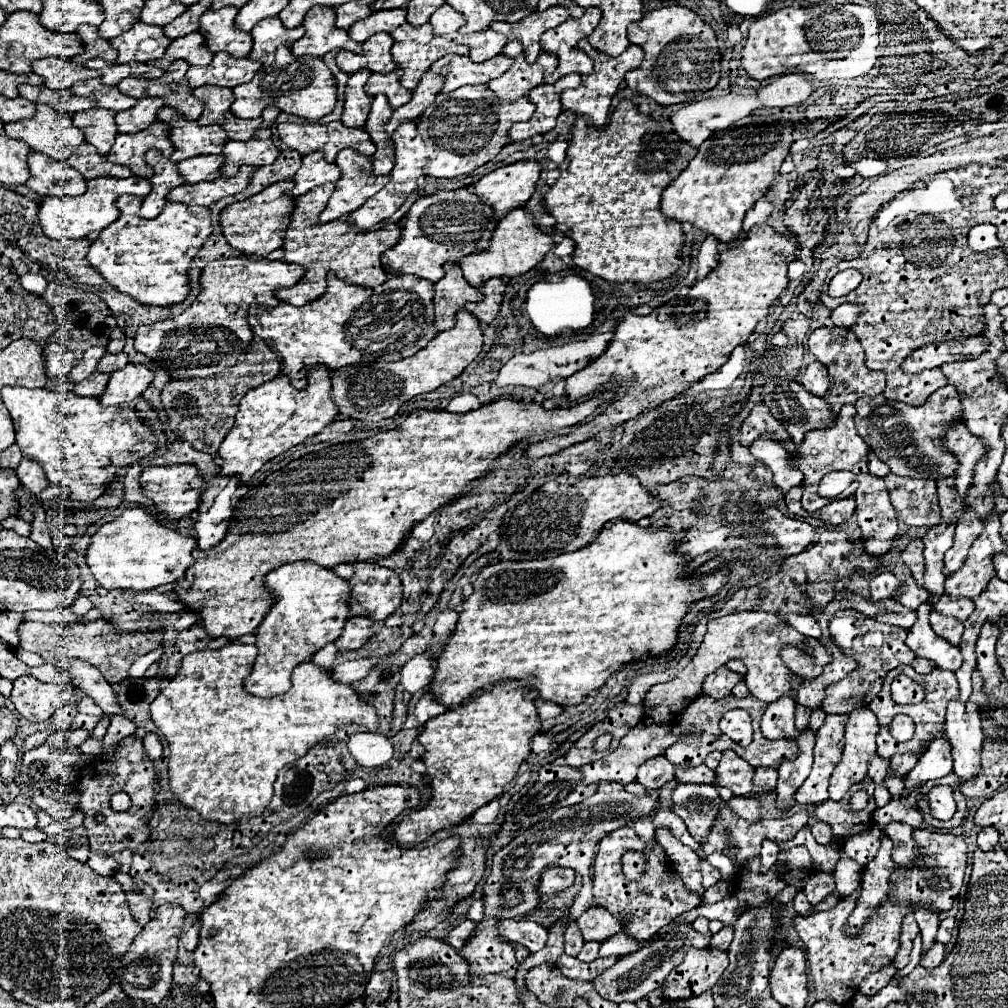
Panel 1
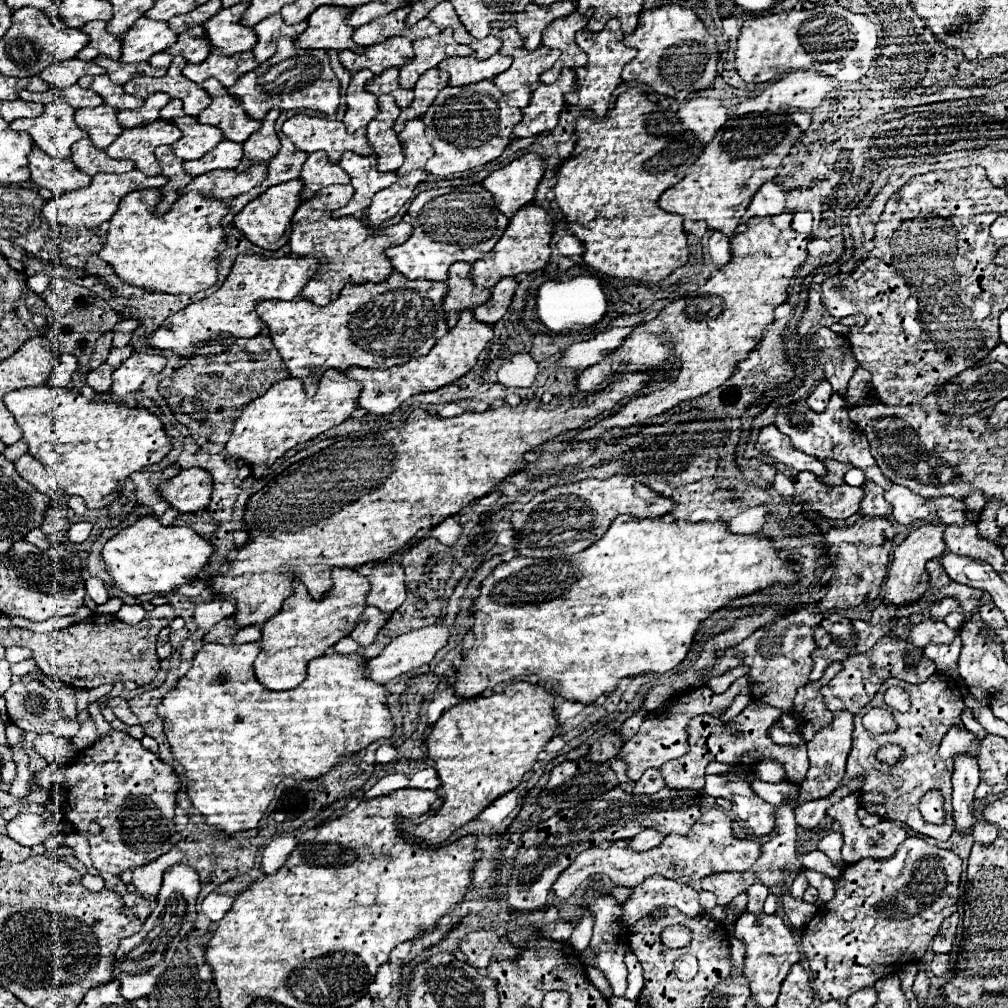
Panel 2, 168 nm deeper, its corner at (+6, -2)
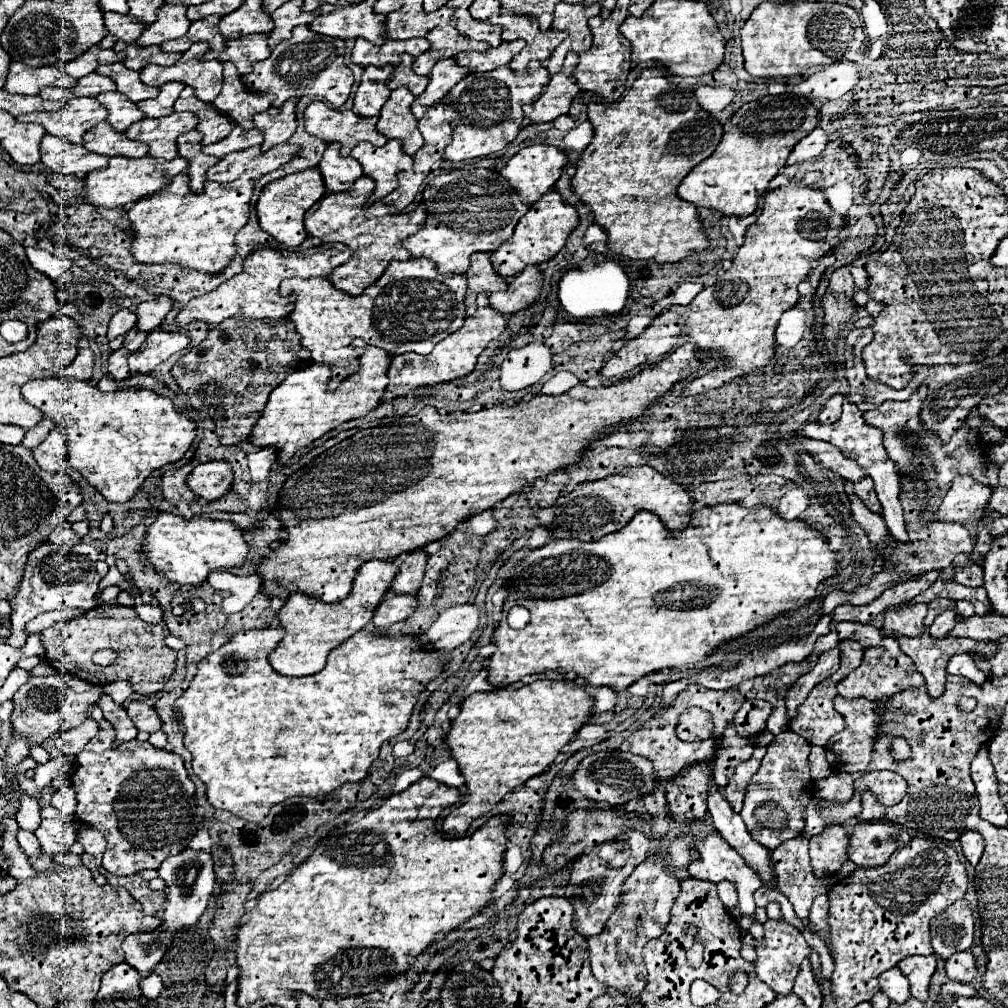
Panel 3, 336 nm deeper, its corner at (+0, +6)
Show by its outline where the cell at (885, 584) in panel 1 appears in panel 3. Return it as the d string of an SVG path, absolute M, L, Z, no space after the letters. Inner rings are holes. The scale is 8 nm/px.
M928 632L922 638L898 638L900 648L916 664L916 670L926 678L930 698L938 698L946 686L946 664L954 654L994 656L996 642L976 642L970 638L936 640Z

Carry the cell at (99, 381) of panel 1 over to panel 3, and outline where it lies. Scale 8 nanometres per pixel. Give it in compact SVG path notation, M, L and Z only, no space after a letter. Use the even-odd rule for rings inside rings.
M118 348L116 352L112 352L112 356L108 358L108 372L114 380L124 380L130 376L130 368L128 368L128 356L130 350L128 348Z

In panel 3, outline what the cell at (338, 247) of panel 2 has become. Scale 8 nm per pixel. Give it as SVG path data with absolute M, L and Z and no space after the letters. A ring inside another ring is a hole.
M368 176L358 178L358 182L348 192L328 192L322 200L318 200L304 216L304 226L308 236L320 240L320 242L342 242L348 244L352 250L352 258L338 266L330 280L334 280L336 288L342 288L344 292L358 296L374 284L384 268L390 264L390 260L410 260L412 254L402 248L402 240L410 234L418 232L420 226L426 220L426 210L416 208L412 212L402 212L402 216L392 216L392 208L386 204L370 204L368 198L374 194L374 180Z

